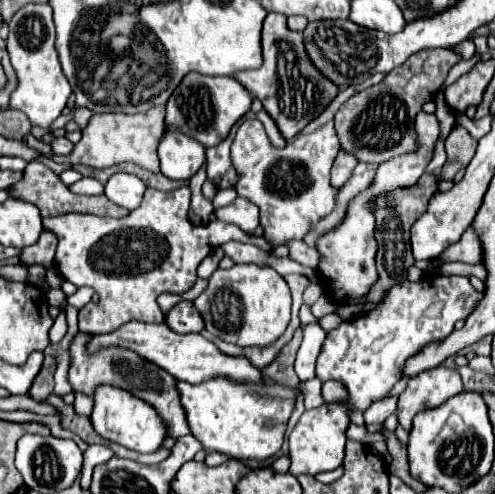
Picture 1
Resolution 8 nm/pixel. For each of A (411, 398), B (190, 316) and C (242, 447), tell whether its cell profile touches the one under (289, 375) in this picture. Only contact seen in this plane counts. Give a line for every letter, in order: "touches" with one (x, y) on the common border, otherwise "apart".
A: apart
B: apart
C: touches (278, 383)

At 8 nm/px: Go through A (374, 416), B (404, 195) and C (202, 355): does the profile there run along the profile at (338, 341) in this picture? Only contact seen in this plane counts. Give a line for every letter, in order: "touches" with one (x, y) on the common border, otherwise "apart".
A: touches (375, 401)
B: touches (390, 287)
C: apart

